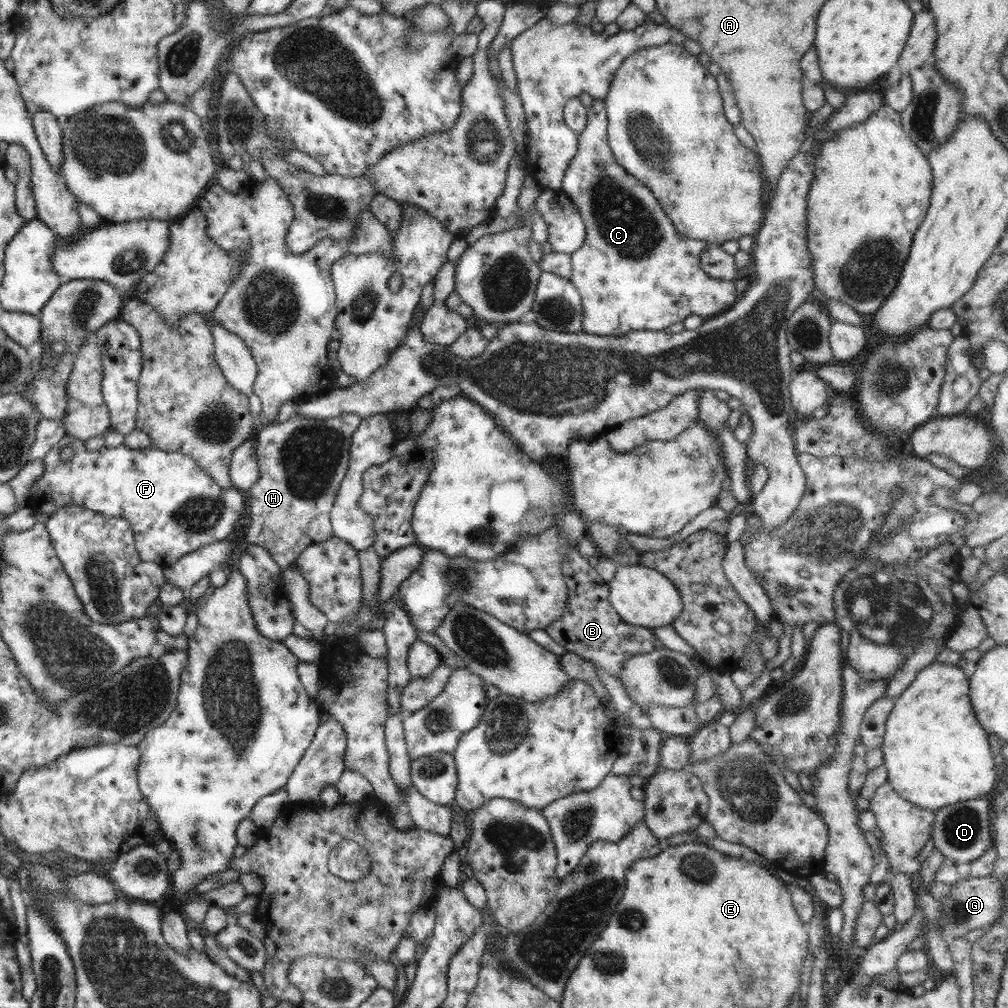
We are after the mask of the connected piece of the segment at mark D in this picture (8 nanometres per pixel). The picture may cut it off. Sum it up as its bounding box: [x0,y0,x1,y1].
[931,797,993,865]

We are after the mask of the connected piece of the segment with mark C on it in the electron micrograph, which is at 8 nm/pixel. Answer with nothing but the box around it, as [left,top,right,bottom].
[560,99,737,336]

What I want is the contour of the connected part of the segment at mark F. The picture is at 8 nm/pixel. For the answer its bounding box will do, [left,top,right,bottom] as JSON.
[28,434,245,567]

